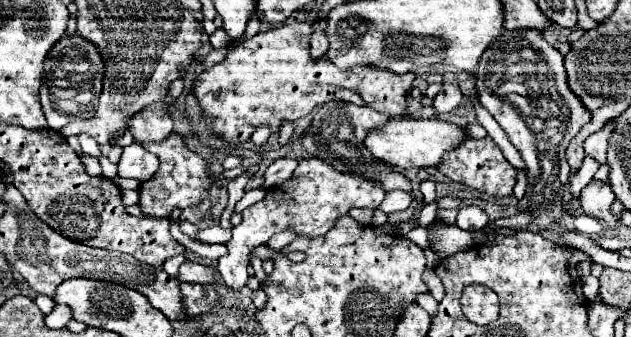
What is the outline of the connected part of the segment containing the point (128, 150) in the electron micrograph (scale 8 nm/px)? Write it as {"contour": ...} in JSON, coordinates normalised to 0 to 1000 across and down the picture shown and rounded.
{"contour":[[[211,424],[195,442],[195,460],[192,460],[192,478],[185,484],[185,496],[189,496],[189,507],[185,507],[189,525],[217,531],[220,543],[227,543],[249,513],[252,472],[242,454],[230,448],[220,424]]]}

